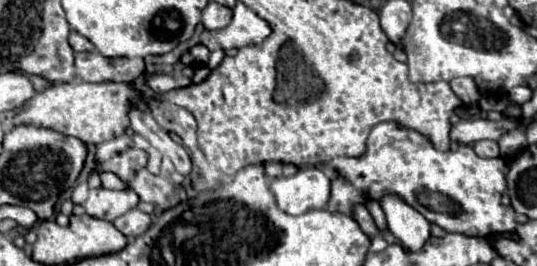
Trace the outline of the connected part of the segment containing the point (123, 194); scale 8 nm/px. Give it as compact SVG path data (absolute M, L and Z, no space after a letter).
M97 188L91 190L89 198L83 202L83 208L87 214L95 218L113 222L115 218L123 216L131 208L137 208L137 204L139 204L139 196L135 194L133 188L123 188L123 190Z

